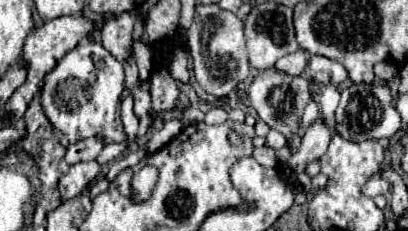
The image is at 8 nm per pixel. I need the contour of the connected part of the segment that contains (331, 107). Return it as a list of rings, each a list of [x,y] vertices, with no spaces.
[[[326,86],[326,88],[320,92],[320,96],[318,96],[320,110],[322,110],[322,118],[324,118],[324,122],[326,122],[328,126],[334,126],[334,110],[336,110],[336,104],[338,104],[336,100],[330,98],[334,92],[338,92],[338,90],[332,88],[332,86]]]

